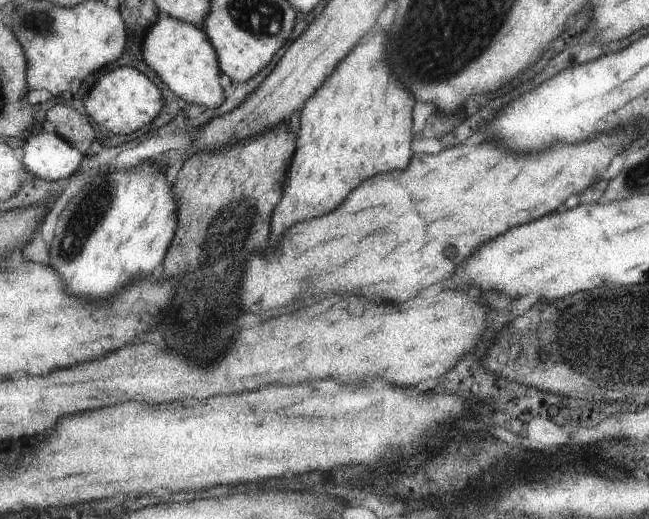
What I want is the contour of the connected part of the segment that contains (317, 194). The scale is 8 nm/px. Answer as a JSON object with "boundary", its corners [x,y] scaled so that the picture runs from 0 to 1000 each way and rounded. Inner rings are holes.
{"boundary":[[[581,54],[581,66],[559,89],[550,89],[504,150],[504,158],[485,177],[485,185],[473,197],[470,212],[464,216],[464,254],[458,262],[458,293],[448,316],[445,351],[436,370],[436,389],[424,405],[424,428],[418,432],[418,462],[430,470],[430,462],[442,451],[448,435],[467,428],[473,420],[488,420],[513,408],[535,378],[544,370],[559,343],[572,343],[584,331],[596,328],[624,328],[639,301],[636,293],[636,204],[639,189],[609,154],[599,139],[593,119],[593,85],[596,66]]]}

